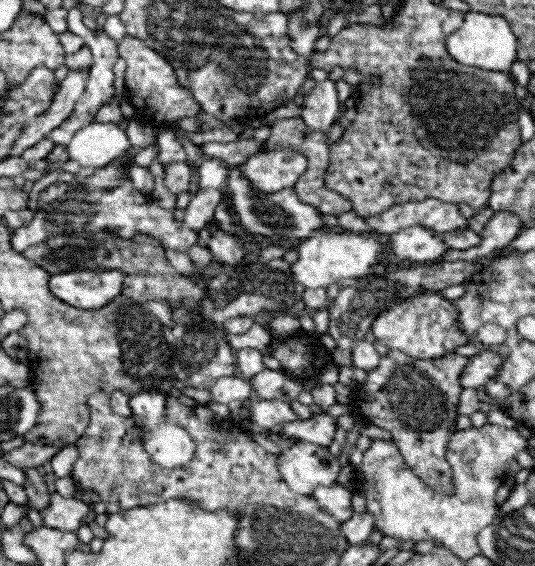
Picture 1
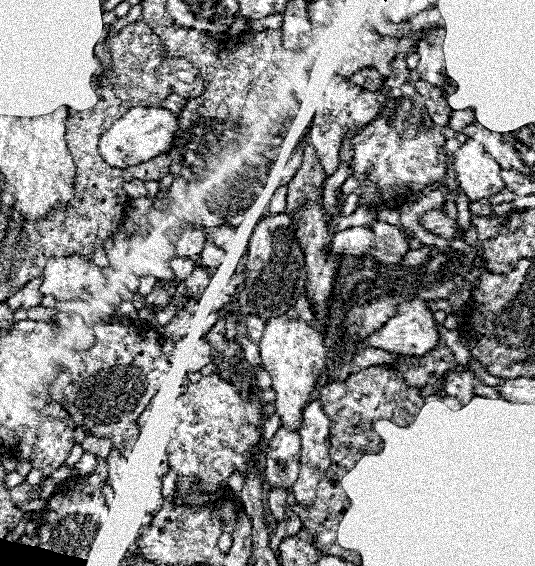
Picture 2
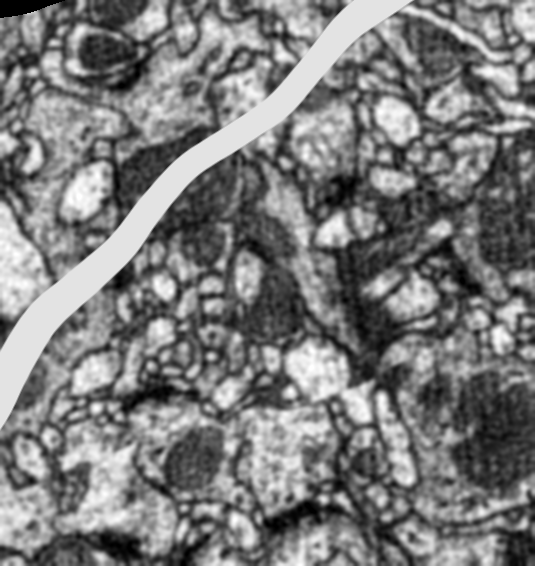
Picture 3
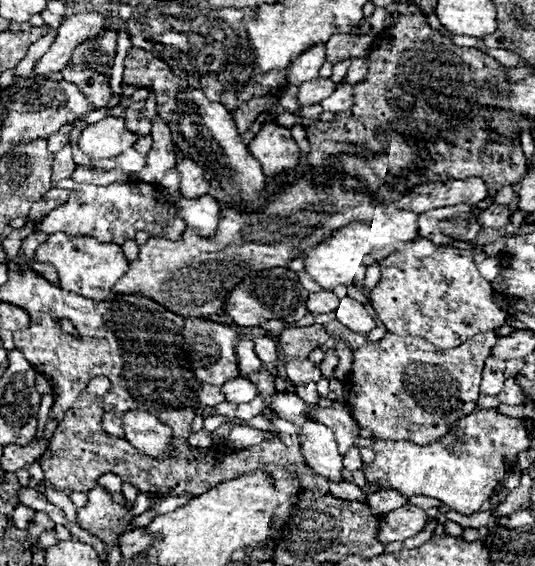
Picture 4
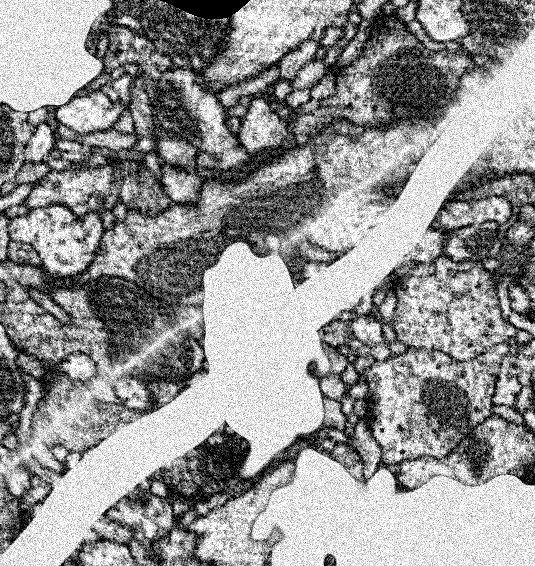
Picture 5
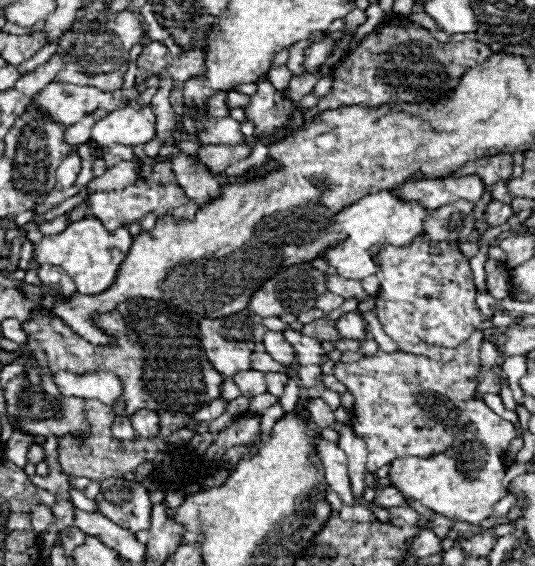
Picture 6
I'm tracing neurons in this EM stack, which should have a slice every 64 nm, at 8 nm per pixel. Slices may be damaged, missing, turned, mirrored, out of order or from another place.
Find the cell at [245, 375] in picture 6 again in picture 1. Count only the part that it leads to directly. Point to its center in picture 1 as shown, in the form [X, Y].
[225, 391]

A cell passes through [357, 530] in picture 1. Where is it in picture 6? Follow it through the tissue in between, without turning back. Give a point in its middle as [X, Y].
[402, 516]

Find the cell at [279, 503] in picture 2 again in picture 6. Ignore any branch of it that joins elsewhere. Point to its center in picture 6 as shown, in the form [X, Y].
[497, 213]

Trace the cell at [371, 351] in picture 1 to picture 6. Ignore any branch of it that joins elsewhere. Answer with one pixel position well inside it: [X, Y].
[351, 326]

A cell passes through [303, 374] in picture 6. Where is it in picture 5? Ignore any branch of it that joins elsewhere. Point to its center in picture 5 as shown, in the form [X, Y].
[334, 389]

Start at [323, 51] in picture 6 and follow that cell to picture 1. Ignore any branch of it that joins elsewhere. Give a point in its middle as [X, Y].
[321, 110]

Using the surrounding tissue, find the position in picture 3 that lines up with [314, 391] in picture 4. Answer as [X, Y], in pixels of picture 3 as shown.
[154, 360]

